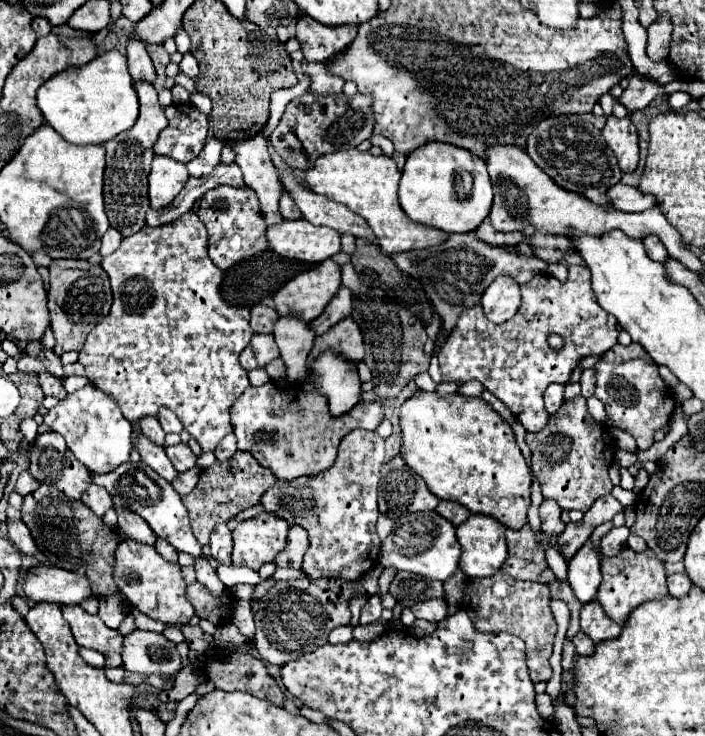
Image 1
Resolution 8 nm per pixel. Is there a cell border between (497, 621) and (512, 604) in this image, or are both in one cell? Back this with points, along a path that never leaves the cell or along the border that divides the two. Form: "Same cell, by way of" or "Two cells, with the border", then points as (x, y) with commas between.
Same cell, by way of (506, 614)

